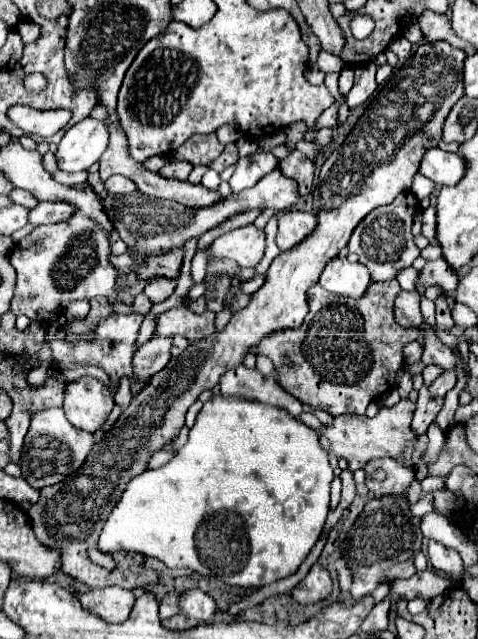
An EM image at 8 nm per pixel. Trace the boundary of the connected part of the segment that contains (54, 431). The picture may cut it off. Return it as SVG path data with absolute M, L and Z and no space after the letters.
M48 408L38 414L32 414L32 424L26 434L24 450L20 458L22 476L34 490L58 484L82 466L92 446L94 446L94 434L74 428L68 422L62 408Z

